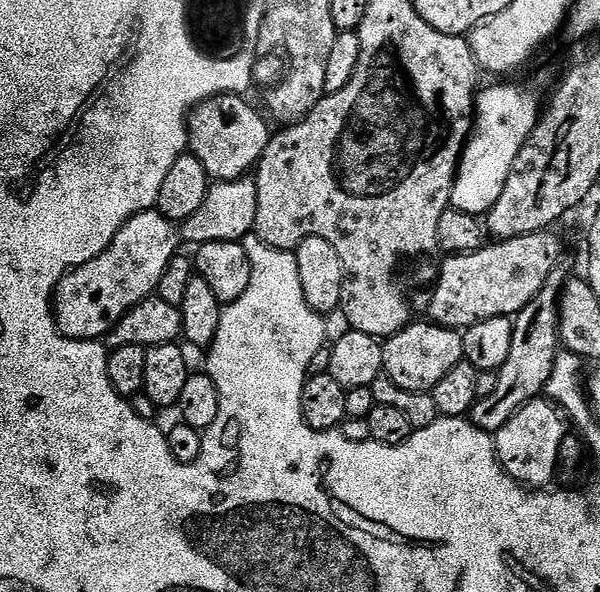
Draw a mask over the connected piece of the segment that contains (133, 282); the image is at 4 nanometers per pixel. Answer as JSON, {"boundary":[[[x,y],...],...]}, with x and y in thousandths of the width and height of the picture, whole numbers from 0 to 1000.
{"boundary":[[[260,356],[228,360],[190,397],[180,417],[165,431],[158,431],[158,438],[152,438],[145,444],[128,449],[127,454],[120,454],[117,461],[110,461],[107,471],[88,490],[88,544],[95,547],[97,559],[107,569],[118,571],[120,576],[158,576],[180,571],[182,561],[192,552],[192,546],[198,546],[198,539],[205,539],[205,532],[212,532],[212,525],[218,525],[218,519],[238,512],[245,503],[260,497],[262,486],[265,485],[265,471],[272,471],[272,458],[278,458],[278,444],[285,444],[285,438],[297,432],[300,422],[295,421],[302,414],[302,400],[295,395],[295,387],[297,382],[290,375],[273,372],[268,361]]]}

